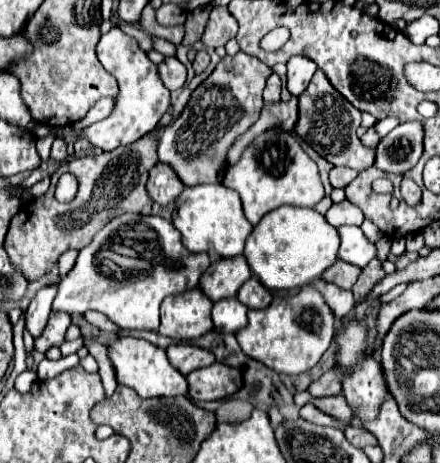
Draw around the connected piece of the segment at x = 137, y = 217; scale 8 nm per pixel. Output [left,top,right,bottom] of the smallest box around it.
[51,214,209,330]

